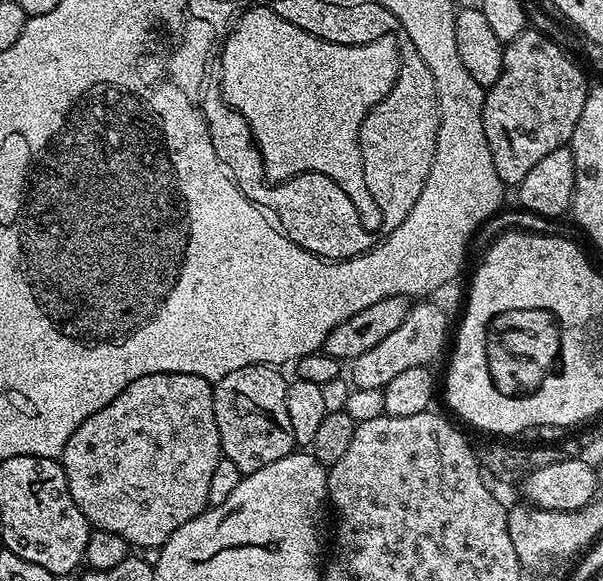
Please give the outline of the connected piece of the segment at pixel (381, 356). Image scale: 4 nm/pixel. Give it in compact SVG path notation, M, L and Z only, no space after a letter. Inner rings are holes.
M420 299L411 306L402 319L401 325L386 335L386 339L380 340L370 351L365 351L350 362L352 369L352 385L355 388L376 388L384 390L386 383L394 379L402 371L409 367L431 366L432 360L445 349L450 341L450 329L448 333L448 317L432 302L432 299ZM448 341L448 342L447 342Z

